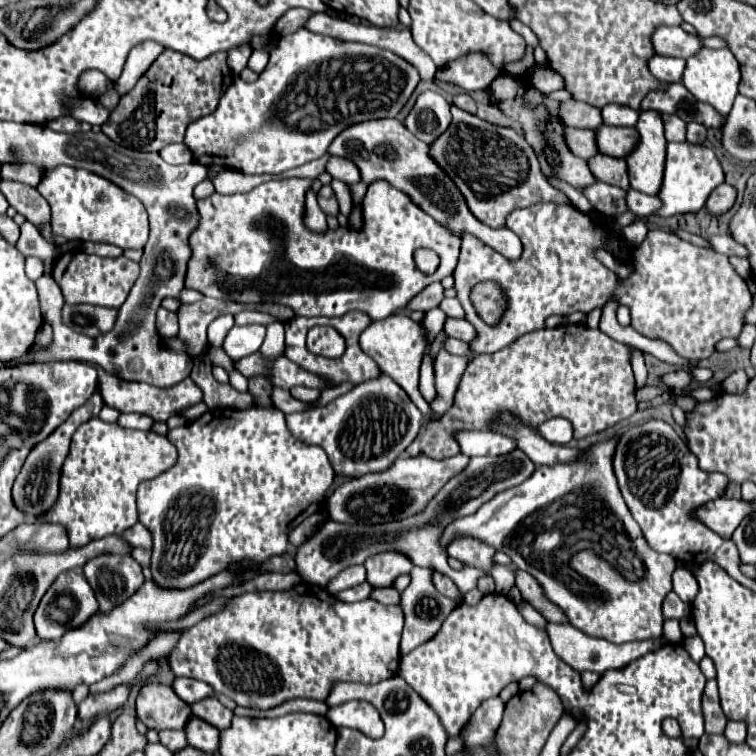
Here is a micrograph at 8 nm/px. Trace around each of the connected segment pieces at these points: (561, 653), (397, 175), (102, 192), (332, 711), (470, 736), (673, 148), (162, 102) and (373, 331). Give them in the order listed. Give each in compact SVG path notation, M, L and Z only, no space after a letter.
M548 623L546 631L550 635L550 641L552 641L552 647L554 647L556 655L562 661L566 661L572 669L584 671L580 675L582 675L582 683L584 683L586 689L590 689L600 679L600 675L604 671L608 671L608 669L622 669L630 661L634 661L634 659L638 659L638 657L642 657L642 655L646 655L646 653L650 653L654 649L660 649L660 641L630 641L630 643L622 643L622 645L612 645L608 641L588 637L588 635L584 635L582 631L578 631L576 627L572 627L568 623Z
M374 119L346 127L330 143L328 153L352 159L366 185L382 179L406 193L412 201L428 201L428 215L432 215L438 223L448 225L456 235L460 235L460 231L472 231L506 259L518 259L522 255L522 243L512 231L492 229L470 215L464 197L460 197L460 191L456 191L456 185L448 181L448 175L444 175L444 171L440 171L432 159L428 159L428 145L420 143L420 139L416 139L398 119Z
M56 167L44 173L36 189L50 205L51 226L56 236L72 241L112 243L120 249L142 249L148 241L148 215L144 205L100 175L74 167Z
M348 701L336 707L330 707L326 719L334 727L350 727L362 731L370 739L380 739L384 735L384 723L368 701Z
M498 697L484 701L476 709L476 713L468 721L468 725L462 729L466 747L476 747L476 745L492 747L496 727L502 721L502 713L504 713L504 703Z
M668 143L662 187L656 195L662 201L662 207L656 211L656 215L672 217L680 213L696 213L704 207L712 189L718 187L720 183L724 183L724 173L712 149L708 149L706 145L692 145L692 143Z
M166 49L140 77L136 87L120 97L108 123L102 125L102 133L122 147L158 153L170 143L182 143L186 127L192 121L210 115L230 83L232 71L226 65L226 53L214 53L204 61L196 61L188 55Z
M396 313L380 321L372 321L362 333L360 333L360 349L376 359L376 365L380 371L388 377L392 377L412 399L412 403L422 411L424 417L430 413L430 405L424 401L424 397L418 391L418 371L420 371L420 357L424 355L424 339L422 339L422 327L412 321L406 313Z

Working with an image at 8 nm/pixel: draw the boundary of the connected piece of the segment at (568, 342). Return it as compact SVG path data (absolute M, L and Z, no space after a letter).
M558 325L554 329L540 329L526 333L518 337L508 347L492 353L492 355L480 355L474 357L458 385L454 405L448 409L440 423L424 423L420 427L420 435L412 447L408 447L408 455L428 455L434 459L446 459L456 453L460 453L458 443L454 441L456 429L488 429L486 423L494 413L500 411L512 411L514 415L520 415L528 425L540 425L552 417L564 417L572 421L574 425L574 437L582 439L586 435L604 431L612 425L616 425L622 419L628 419L636 411L636 385L632 377L630 367L632 347L618 343L604 335L600 329L588 329L588 325Z

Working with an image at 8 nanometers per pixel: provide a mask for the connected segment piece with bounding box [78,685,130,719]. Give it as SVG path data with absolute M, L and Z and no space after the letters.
M120 685L108 693L88 693L88 697L78 705L80 719L92 719L98 713L112 713L128 699L130 685Z

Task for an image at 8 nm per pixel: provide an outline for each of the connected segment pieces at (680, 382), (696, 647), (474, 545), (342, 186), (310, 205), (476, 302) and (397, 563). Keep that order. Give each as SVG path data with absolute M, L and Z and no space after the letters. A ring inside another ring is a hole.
M678 369L678 371L670 371L670 373L666 373L666 375L662 375L660 377L660 383L664 383L666 387L670 387L670 389L676 389L676 391L682 391L682 389L686 389L688 385L690 385L690 373L686 373L684 369Z
M698 634L694 637L685 637L683 646L691 659L696 663L699 663L699 661L706 655L704 643Z
M458 535L454 537L448 547L446 547L448 555L454 557L454 559L460 559L464 565L470 565L470 567L480 567L484 571L490 571L494 561L494 549L488 547L486 543L482 543L480 539L476 537L468 537L468 535Z
M332 179L330 187L336 193L336 199L338 199L338 205L340 205L340 213L350 215L350 209L352 209L352 193L350 193L350 187L346 183L338 181L338 179Z
M308 191L308 197L306 197L306 225L308 225L308 229L314 229L314 231L326 231L328 229L326 215L320 209L320 205L316 203L314 191Z
M482 281L472 289L472 305L488 325L494 326L500 321L504 307L508 307L508 299L500 283ZM492 291L500 291L500 295L492 295Z
M388 551L388 553L380 553L370 557L364 563L366 570L366 580L374 587L392 587L394 579L402 573L408 573L414 565L410 563L408 557L396 553L396 551Z

